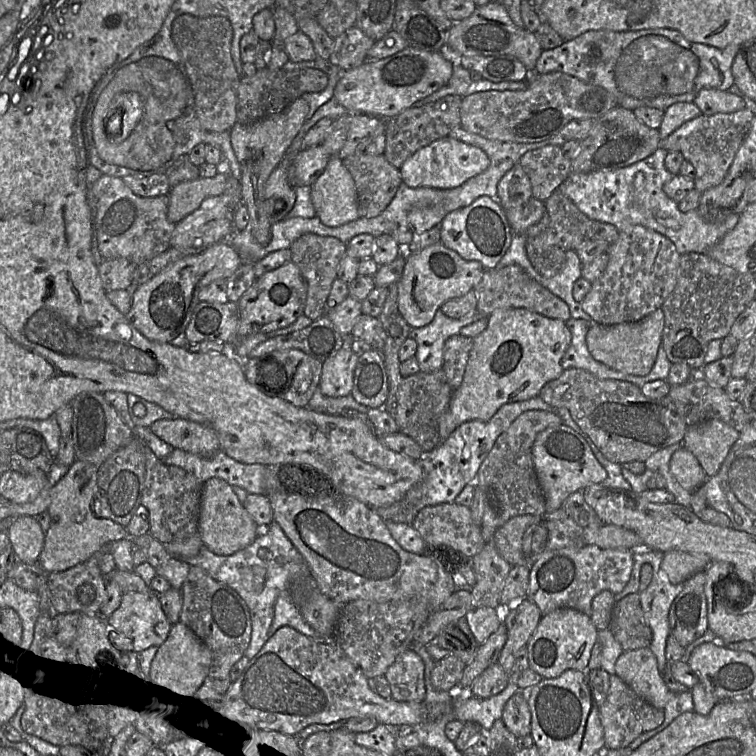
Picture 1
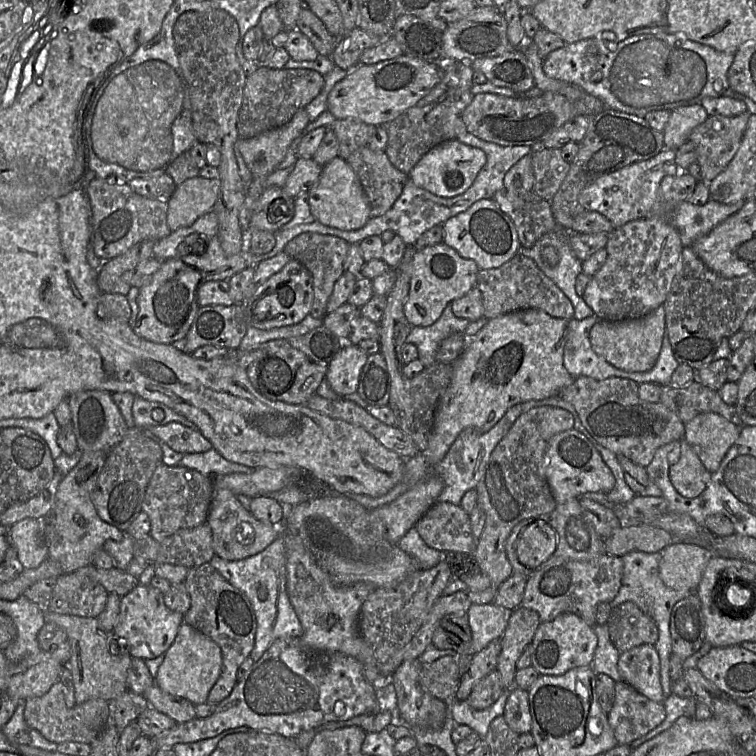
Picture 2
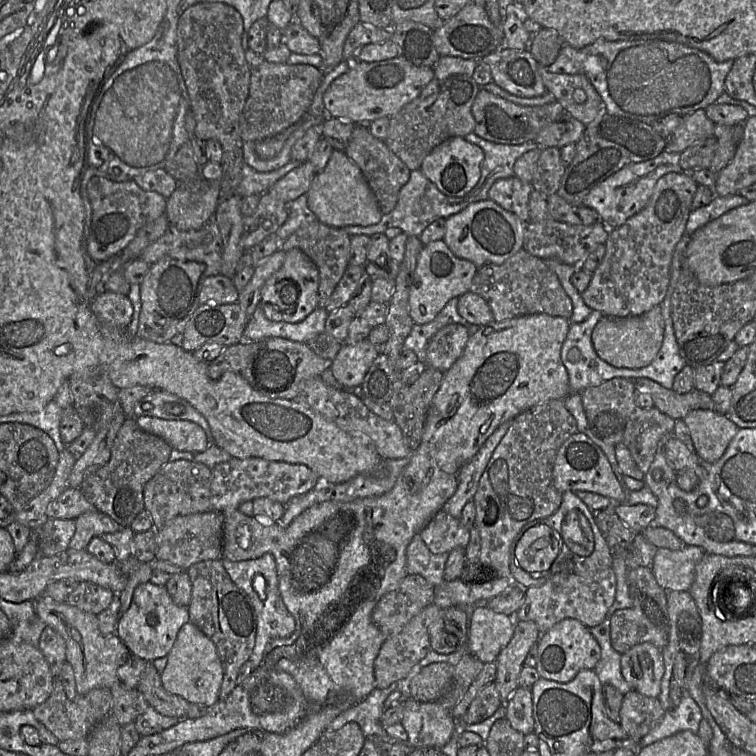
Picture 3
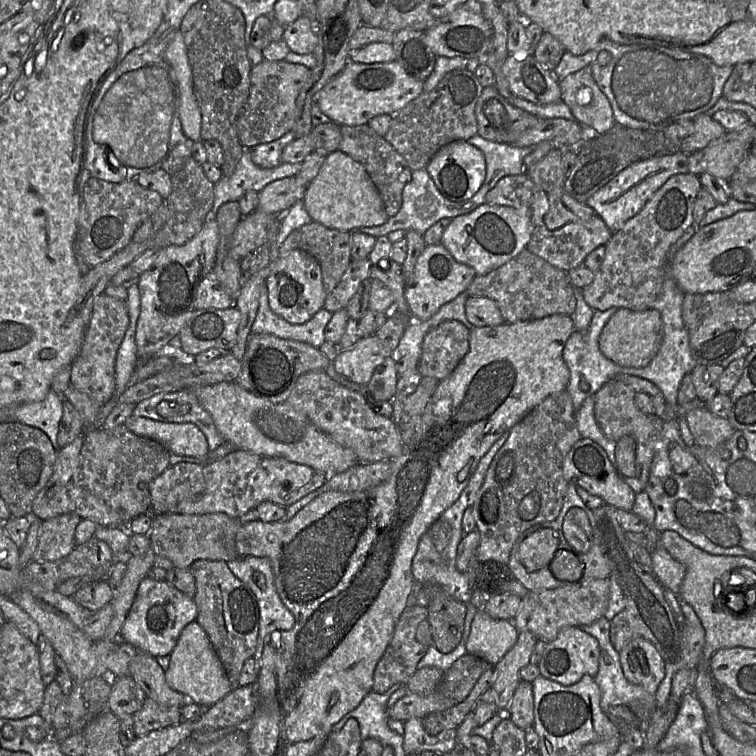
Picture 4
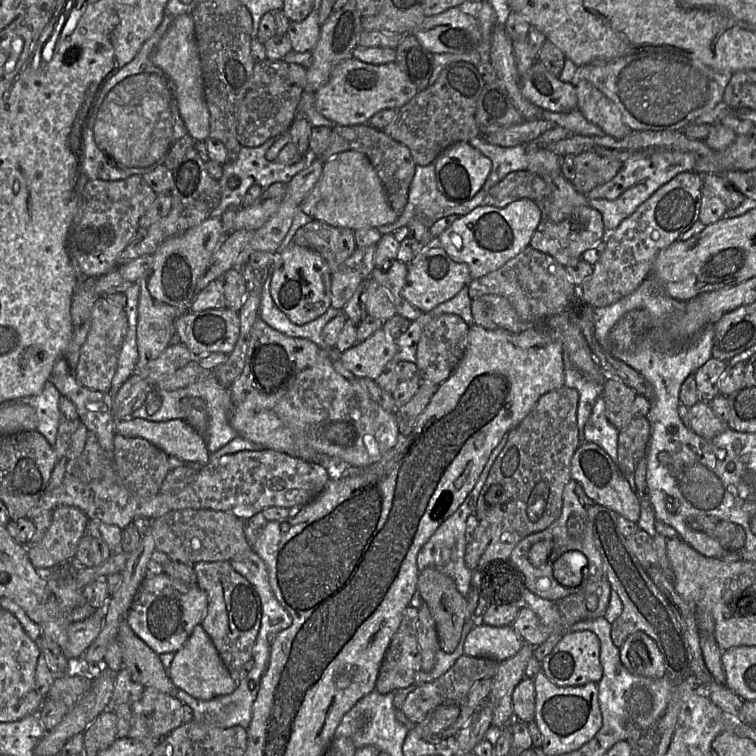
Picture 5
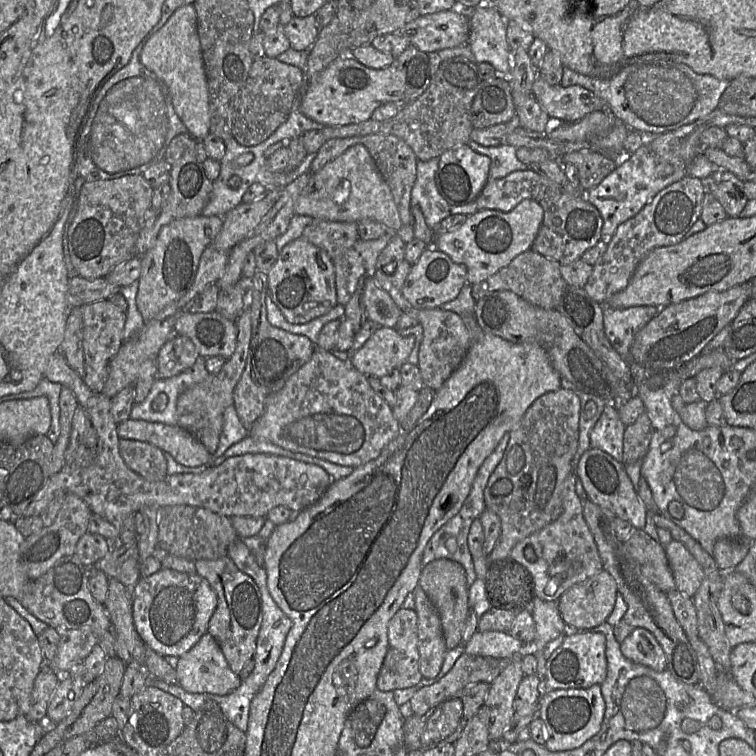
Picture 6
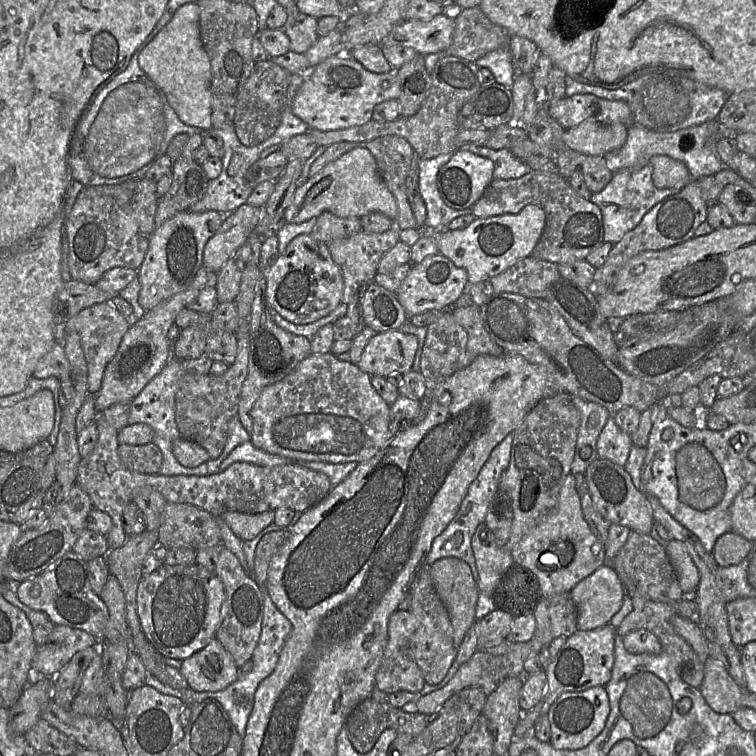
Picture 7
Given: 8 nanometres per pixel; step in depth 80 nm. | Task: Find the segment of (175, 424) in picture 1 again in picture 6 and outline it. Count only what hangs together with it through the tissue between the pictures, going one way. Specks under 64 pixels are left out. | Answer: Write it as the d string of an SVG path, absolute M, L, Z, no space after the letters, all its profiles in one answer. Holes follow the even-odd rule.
M129 418L117 425L117 433L120 439L150 443L187 467L208 464L213 458L198 439L178 425Z

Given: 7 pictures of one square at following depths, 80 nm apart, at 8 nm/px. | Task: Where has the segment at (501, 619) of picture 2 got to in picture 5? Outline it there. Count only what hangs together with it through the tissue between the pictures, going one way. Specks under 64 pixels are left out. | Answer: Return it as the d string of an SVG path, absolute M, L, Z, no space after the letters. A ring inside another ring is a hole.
M475 623L464 642L464 655L502 662L514 656L523 644L512 626L493 627Z

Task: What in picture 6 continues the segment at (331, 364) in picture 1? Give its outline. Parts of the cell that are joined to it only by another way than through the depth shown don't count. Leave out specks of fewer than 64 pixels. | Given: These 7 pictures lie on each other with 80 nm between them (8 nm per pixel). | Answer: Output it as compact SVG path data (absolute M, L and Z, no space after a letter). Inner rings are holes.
M378 328L351 357L350 364L365 376L381 378L408 363L415 339L403 337L395 328Z

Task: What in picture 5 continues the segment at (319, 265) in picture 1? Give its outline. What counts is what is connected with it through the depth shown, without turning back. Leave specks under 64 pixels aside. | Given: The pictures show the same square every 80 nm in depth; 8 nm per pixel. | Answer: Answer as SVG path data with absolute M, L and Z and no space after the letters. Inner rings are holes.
M315 219L296 231L292 243L320 254L331 275L357 248L354 230L334 227Z

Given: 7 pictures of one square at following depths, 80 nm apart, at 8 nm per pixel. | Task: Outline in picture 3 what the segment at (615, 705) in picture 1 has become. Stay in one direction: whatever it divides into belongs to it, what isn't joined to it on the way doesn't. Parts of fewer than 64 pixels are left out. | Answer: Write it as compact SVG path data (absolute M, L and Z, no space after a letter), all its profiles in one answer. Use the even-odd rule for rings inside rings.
M632 689L623 695L619 724L635 740L640 740L654 728L665 714L657 698L645 696Z

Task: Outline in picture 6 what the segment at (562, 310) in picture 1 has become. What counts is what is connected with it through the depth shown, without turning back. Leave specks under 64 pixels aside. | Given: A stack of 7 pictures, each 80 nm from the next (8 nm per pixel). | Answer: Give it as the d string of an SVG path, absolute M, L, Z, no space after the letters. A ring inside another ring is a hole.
M532 249L527 250L516 256L508 266L485 280L471 285L471 296L474 301L478 301L492 292L507 290L535 306L554 309L567 286L561 275L560 266L559 262L551 258L540 255Z

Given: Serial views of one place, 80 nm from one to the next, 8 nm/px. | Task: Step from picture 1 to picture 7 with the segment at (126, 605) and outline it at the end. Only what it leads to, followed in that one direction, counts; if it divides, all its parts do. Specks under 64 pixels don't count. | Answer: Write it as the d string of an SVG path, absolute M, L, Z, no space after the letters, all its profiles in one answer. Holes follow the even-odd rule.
M162 565L141 579L137 613L147 640L164 657L184 660L216 638L225 614L226 593L221 579L198 565Z

